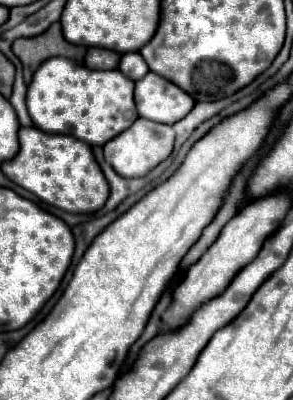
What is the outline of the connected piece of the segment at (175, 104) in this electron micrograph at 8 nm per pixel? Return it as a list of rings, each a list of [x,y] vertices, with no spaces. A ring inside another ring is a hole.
[[[149,72],[135,82],[135,106],[141,118],[175,124],[193,110],[195,102],[173,82]]]

